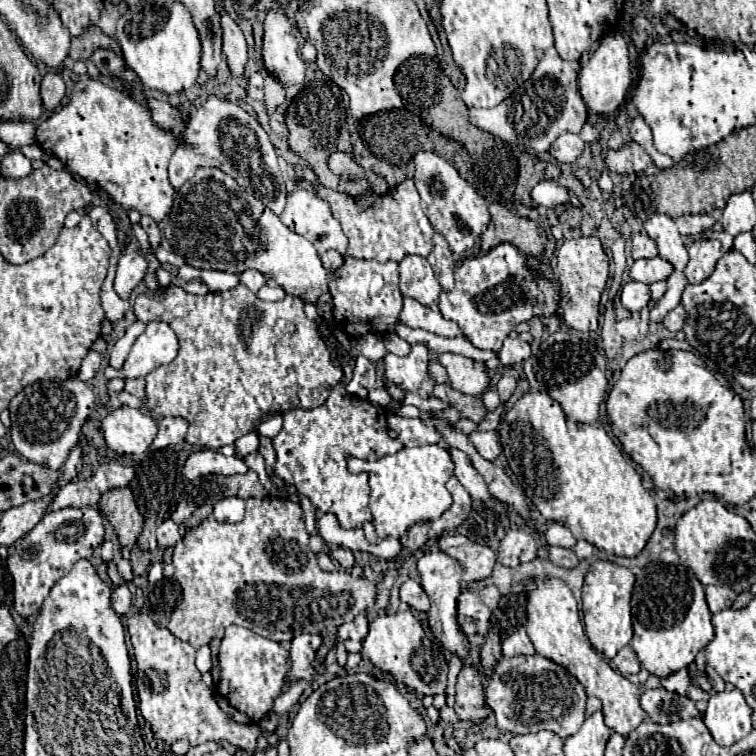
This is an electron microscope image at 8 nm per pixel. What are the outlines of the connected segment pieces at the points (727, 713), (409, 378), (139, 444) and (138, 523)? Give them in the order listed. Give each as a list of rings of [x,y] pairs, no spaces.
[[[738,688],[714,694],[708,700],[704,724],[720,746],[732,746],[752,730],[752,708]]]
[[[414,344],[412,352],[404,358],[388,354],[384,358],[384,384],[400,386],[404,392],[418,392],[422,380],[428,374],[430,352],[424,344]]]
[[[120,406],[104,418],[102,432],[108,448],[114,452],[140,456],[150,448],[158,432],[158,422],[142,410]]]
[[[130,486],[112,488],[110,492],[106,492],[100,500],[100,510],[108,516],[110,524],[114,526],[120,544],[132,548],[142,532],[144,518],[136,506]]]

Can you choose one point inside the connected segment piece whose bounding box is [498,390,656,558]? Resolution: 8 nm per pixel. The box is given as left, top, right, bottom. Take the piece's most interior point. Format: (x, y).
(574, 473)

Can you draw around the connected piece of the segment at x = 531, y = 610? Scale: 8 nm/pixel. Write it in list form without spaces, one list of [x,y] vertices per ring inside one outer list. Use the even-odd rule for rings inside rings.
[[[552,578],[544,580],[544,588],[538,588],[534,582],[526,582],[524,590],[528,592],[526,632],[536,648],[536,654],[564,666],[572,676],[576,676],[588,696],[600,698],[606,726],[622,736],[628,736],[646,718],[646,712],[640,706],[642,692],[636,684],[626,680],[620,672],[612,670],[608,662],[604,662],[604,658],[594,652],[588,636],[584,634],[570,588],[562,580]]]

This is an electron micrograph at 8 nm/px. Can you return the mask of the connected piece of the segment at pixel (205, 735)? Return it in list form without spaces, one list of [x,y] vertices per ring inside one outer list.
[[[134,614],[128,620],[128,632],[138,662],[136,688],[140,696],[140,712],[144,720],[150,722],[158,740],[174,744],[176,740],[186,738],[192,746],[208,740],[226,740],[248,752],[256,748],[256,738],[262,730],[256,724],[234,724],[234,720],[218,708],[213,689],[202,682],[202,674],[194,664],[196,650],[188,642],[176,638],[168,628],[158,628],[148,614]]]

